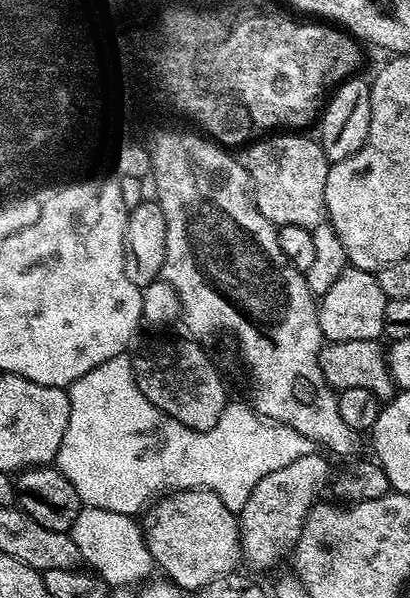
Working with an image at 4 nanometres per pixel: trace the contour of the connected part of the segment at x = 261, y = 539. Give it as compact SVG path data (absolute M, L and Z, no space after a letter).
M300 455L296 460L273 469L247 492L238 508L239 549L242 562L251 567L269 567L283 554L294 548L300 537L303 522L317 502L315 494L327 475L327 463L319 456Z

